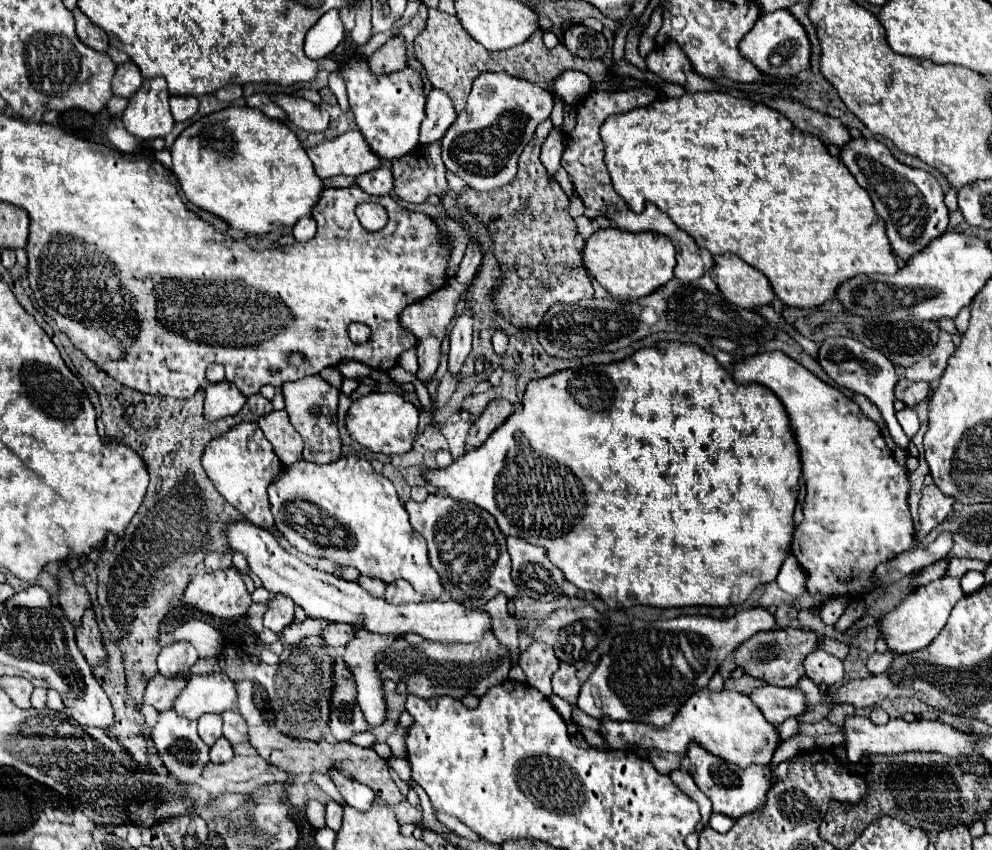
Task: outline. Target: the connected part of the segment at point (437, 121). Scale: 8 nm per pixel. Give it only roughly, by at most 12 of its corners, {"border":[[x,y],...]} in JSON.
{"border":[[432,90],[420,124],[420,146],[440,140],[454,122],[452,100]]}

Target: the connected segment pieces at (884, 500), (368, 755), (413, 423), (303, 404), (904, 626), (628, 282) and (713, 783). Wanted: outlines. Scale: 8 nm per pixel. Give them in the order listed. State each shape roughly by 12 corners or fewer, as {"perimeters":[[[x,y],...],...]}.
{"perimeters":[[[782,352],[806,482],[792,556],[826,602],[916,544],[910,476],[858,404]],[[252,726],[250,744],[294,776],[334,764],[380,800],[404,800],[386,762],[350,742],[304,740]],[[400,394],[352,402],[346,430],[382,454],[412,448],[418,410]],[[320,376],[282,384],[304,460],[340,458],[340,390]],[[950,576],[920,586],[884,616],[898,654],[926,648],[962,596]],[[594,232],[586,272],[612,296],[642,298],[674,276],[660,234]],[[690,744],[690,774],[714,812],[766,804],[772,766],[740,768]]]}

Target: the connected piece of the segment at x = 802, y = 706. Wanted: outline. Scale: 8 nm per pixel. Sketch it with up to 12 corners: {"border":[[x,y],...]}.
{"border":[[768,684],[748,696],[770,720],[780,724],[806,710],[796,688]]}

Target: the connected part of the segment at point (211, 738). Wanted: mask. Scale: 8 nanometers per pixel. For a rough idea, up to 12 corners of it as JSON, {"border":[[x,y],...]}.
{"border":[[202,714],[198,734],[208,746],[222,736],[220,714]]}

